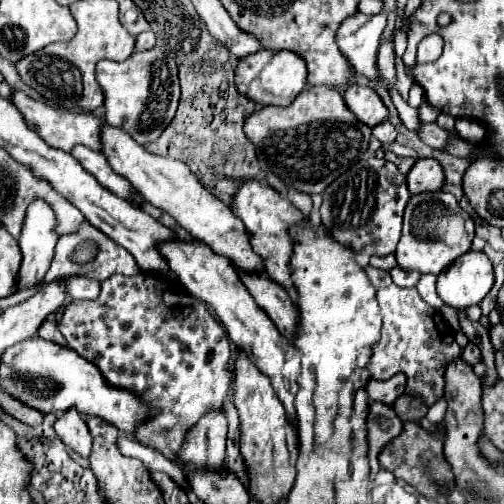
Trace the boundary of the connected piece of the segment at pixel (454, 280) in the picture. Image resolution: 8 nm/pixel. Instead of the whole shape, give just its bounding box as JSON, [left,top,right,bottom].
[437,250,493,308]

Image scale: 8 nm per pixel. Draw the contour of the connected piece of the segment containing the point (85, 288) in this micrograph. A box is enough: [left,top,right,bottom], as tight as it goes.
[69,278,101,300]

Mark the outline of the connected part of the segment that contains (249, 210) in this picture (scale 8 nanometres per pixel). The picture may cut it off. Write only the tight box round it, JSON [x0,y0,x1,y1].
[233,182,305,294]

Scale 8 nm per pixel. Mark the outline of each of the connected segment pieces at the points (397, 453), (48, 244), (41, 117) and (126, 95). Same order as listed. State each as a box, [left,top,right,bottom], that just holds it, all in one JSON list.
[[379,422,455,500],[17,200,57,290],[11,92,103,152],[95,48,179,144]]

